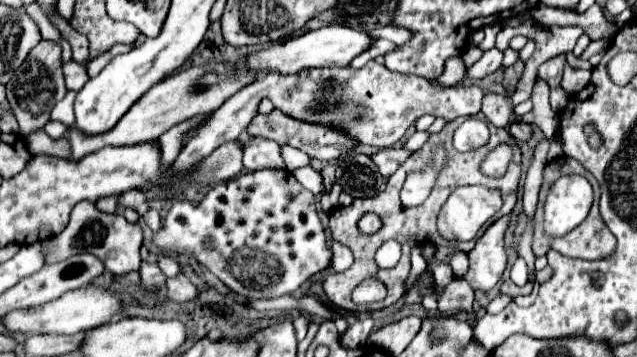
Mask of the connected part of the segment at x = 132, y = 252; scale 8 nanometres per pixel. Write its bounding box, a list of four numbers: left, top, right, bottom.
[42,201,144,275]

